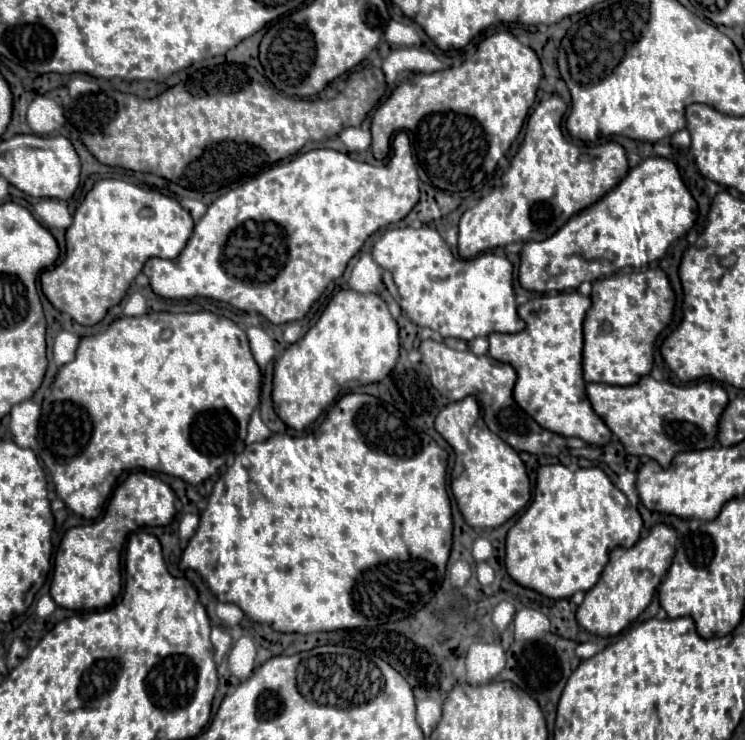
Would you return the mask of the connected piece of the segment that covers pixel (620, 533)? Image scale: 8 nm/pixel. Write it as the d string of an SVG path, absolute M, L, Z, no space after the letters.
M562 464L540 466L536 474L534 498L506 536L506 570L514 582L532 588L552 600L570 598L578 590L590 590L616 546L634 546L642 536L642 518L628 498L612 484L600 468L570 470Z

